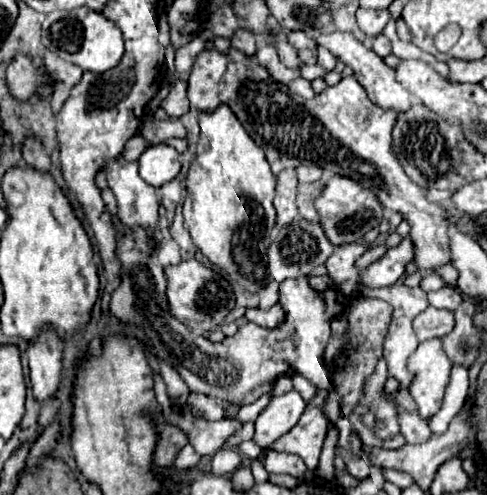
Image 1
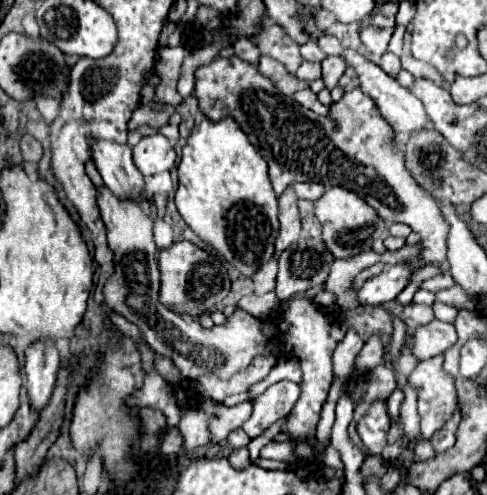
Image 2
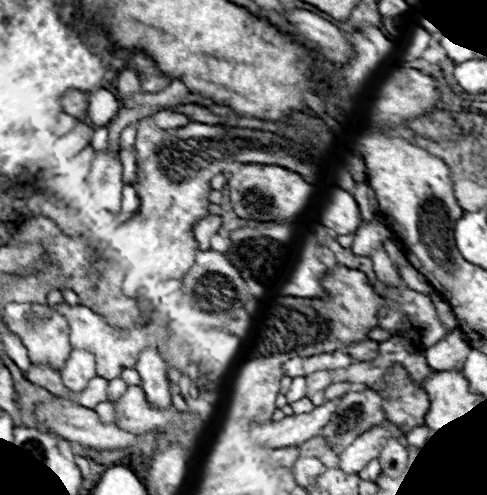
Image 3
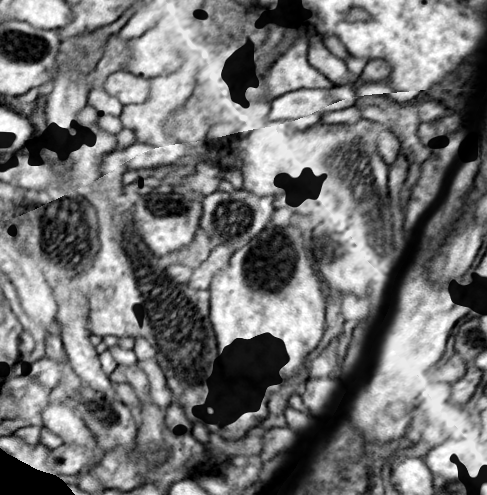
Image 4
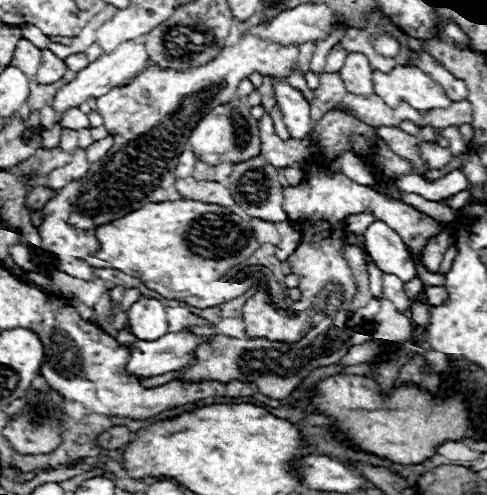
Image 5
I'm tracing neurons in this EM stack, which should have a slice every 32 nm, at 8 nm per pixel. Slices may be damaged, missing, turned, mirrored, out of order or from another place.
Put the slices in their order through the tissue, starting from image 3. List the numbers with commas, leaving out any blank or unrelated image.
3, 4, 1, 5, 2

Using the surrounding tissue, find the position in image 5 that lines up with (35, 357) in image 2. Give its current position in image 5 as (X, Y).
(321, 479)

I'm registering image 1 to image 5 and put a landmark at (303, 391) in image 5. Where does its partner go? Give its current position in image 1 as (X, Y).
(123, 333)

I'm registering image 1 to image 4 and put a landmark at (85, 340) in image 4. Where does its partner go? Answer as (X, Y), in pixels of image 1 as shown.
(355, 65)

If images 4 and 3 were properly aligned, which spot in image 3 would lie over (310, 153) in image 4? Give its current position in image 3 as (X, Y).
(166, 193)

